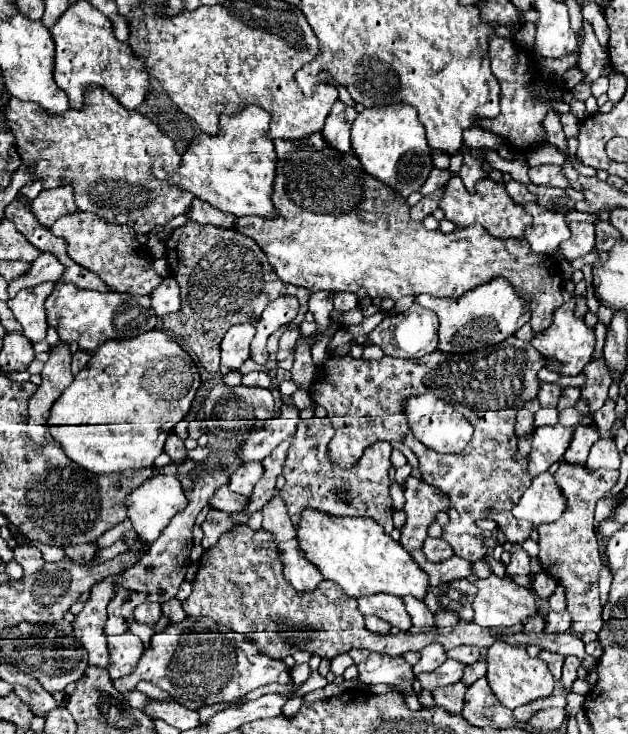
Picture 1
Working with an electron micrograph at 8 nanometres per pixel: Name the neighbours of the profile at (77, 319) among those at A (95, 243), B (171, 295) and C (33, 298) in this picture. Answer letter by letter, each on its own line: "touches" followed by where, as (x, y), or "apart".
A: touches (129, 293)
B: touches (152, 307)
C: touches (45, 302)

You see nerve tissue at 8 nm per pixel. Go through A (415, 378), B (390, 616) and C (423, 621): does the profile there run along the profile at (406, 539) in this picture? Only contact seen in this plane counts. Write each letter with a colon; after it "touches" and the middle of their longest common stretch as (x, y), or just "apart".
A: touches (441, 492)
B: apart
C: apart

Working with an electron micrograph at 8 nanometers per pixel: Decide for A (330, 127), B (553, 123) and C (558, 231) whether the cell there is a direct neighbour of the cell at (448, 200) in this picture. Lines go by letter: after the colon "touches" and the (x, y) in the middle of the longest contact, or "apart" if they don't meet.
A: apart
B: apart
C: touches (531, 219)

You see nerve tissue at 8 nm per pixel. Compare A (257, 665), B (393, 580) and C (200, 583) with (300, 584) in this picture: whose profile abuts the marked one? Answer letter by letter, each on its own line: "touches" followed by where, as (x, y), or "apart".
A: apart
B: touches (310, 561)
C: touches (287, 579)

